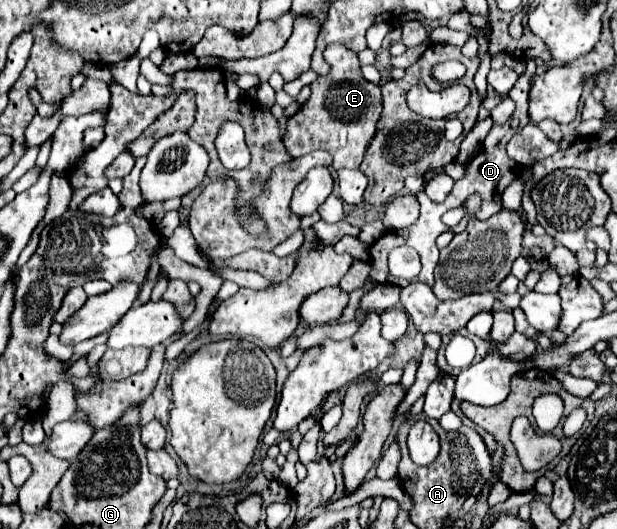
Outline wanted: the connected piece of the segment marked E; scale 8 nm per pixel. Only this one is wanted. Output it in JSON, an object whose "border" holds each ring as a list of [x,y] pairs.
{"border":[[[329,45],[323,57],[331,65],[331,71],[311,83],[311,97],[293,117],[287,119],[283,141],[293,157],[323,149],[331,153],[335,169],[357,169],[375,137],[375,125],[383,111],[381,87],[369,83],[361,75],[361,69],[357,69],[357,55],[347,47]]]}

